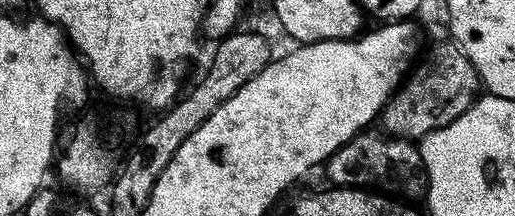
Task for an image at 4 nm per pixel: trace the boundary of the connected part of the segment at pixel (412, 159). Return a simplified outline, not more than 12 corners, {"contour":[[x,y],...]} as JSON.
{"contour":[[409,138],[345,142],[324,171],[338,188],[425,199],[430,181]]}

